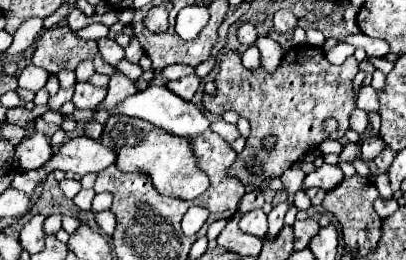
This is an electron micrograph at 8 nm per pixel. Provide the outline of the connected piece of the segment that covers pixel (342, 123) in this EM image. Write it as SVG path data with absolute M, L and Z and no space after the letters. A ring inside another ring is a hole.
M315 45L291 47L273 73L269 73L263 65L259 69L245 69L237 51L223 53L219 59L219 73L215 77L215 93L203 95L203 105L207 111L213 113L239 113L251 123L253 135L253 141L249 139L245 151L237 155L237 161L231 167L231 175L239 177L243 185L261 185L265 177L283 175L303 155L313 153L321 141L339 141L349 129L349 115L355 109L351 81L357 73L359 67L355 57L349 57L343 65L333 65L327 61L323 49ZM329 117L337 119L341 135L323 133L323 121ZM261 135L277 137L273 153L263 153ZM247 159L257 159L257 163L261 165L261 173L253 173L249 167L243 167Z

